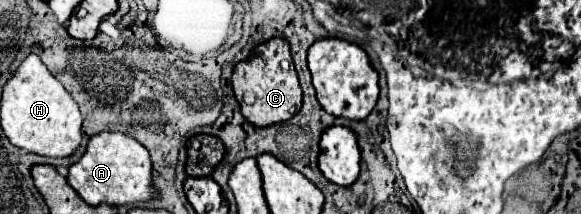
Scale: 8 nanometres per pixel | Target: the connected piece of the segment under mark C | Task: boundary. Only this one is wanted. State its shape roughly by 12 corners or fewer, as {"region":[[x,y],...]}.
{"region":[[284,38],[236,64],[232,90],[260,128],[290,120],[302,88]]}

